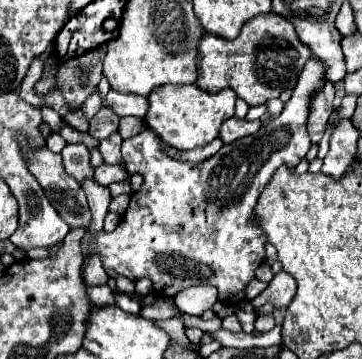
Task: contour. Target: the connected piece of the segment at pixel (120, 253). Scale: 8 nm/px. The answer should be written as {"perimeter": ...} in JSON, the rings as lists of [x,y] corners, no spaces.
{"perimeter":[[[312,57],[312,59],[308,59],[308,63],[304,65],[304,71],[300,73],[298,85],[296,85],[292,97],[288,99],[288,103],[284,105],[284,111],[282,111],[276,119],[270,119],[268,123],[264,123],[264,125],[260,127],[258,133],[248,135],[248,137],[240,137],[240,139],[236,139],[234,143],[224,145],[214,157],[210,157],[210,159],[206,159],[206,161],[202,161],[202,163],[198,163],[198,165],[190,165],[188,161],[176,161],[176,159],[168,157],[168,153],[166,153],[166,147],[168,147],[168,145],[166,145],[164,141],[160,141],[160,137],[156,137],[156,133],[152,133],[152,129],[148,129],[148,127],[142,131],[142,135],[134,135],[134,137],[126,139],[126,141],[122,143],[122,155],[124,155],[126,171],[128,171],[128,173],[140,173],[140,175],[144,175],[144,183],[142,183],[142,187],[140,187],[136,193],[132,193],[130,205],[128,205],[128,209],[124,211],[124,215],[122,215],[118,227],[116,227],[112,233],[96,233],[96,237],[90,237],[90,233],[84,235],[84,241],[80,243],[80,245],[82,245],[82,257],[84,257],[82,271],[84,271],[84,265],[88,263],[90,247],[92,247],[92,251],[96,251],[96,253],[100,255],[102,265],[104,265],[106,271],[112,269],[112,271],[116,271],[118,275],[124,275],[124,277],[128,277],[128,279],[132,279],[132,281],[136,281],[136,279],[140,279],[140,277],[148,277],[148,279],[152,279],[152,283],[154,283],[154,293],[156,293],[156,295],[164,293],[166,297],[174,297],[180,289],[186,289],[186,287],[190,287],[190,285],[208,283],[208,285],[214,285],[214,287],[218,289],[220,301],[226,299],[226,303],[240,303],[240,301],[244,299],[244,287],[254,279],[254,271],[264,263],[264,255],[266,255],[266,251],[264,251],[266,235],[262,233],[262,229],[256,229],[256,227],[252,225],[252,211],[254,211],[254,205],[256,205],[256,201],[258,201],[258,195],[260,195],[262,189],[268,185],[270,177],[274,175],[274,171],[276,171],[280,165],[286,163],[286,165],[290,165],[290,167],[296,167],[298,161],[308,153],[308,149],[310,149],[310,145],[312,145],[312,141],[310,141],[310,137],[308,137],[308,131],[306,131],[308,105],[310,105],[312,93],[318,91],[318,89],[322,87],[322,83],[324,83],[324,65],[320,65],[320,61],[318,61],[316,57]]]}

